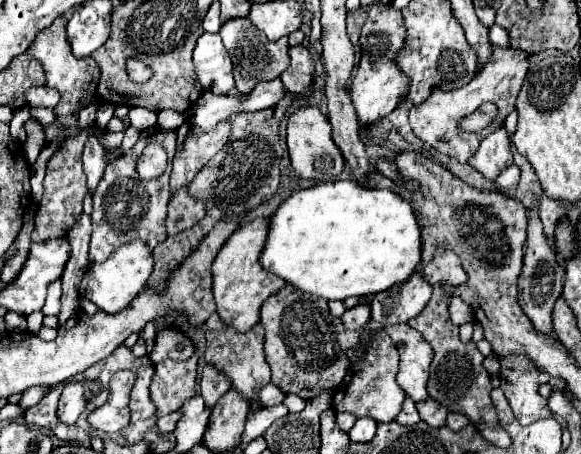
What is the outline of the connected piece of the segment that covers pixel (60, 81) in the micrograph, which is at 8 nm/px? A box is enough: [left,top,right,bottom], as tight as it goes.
[28,16,100,142]

